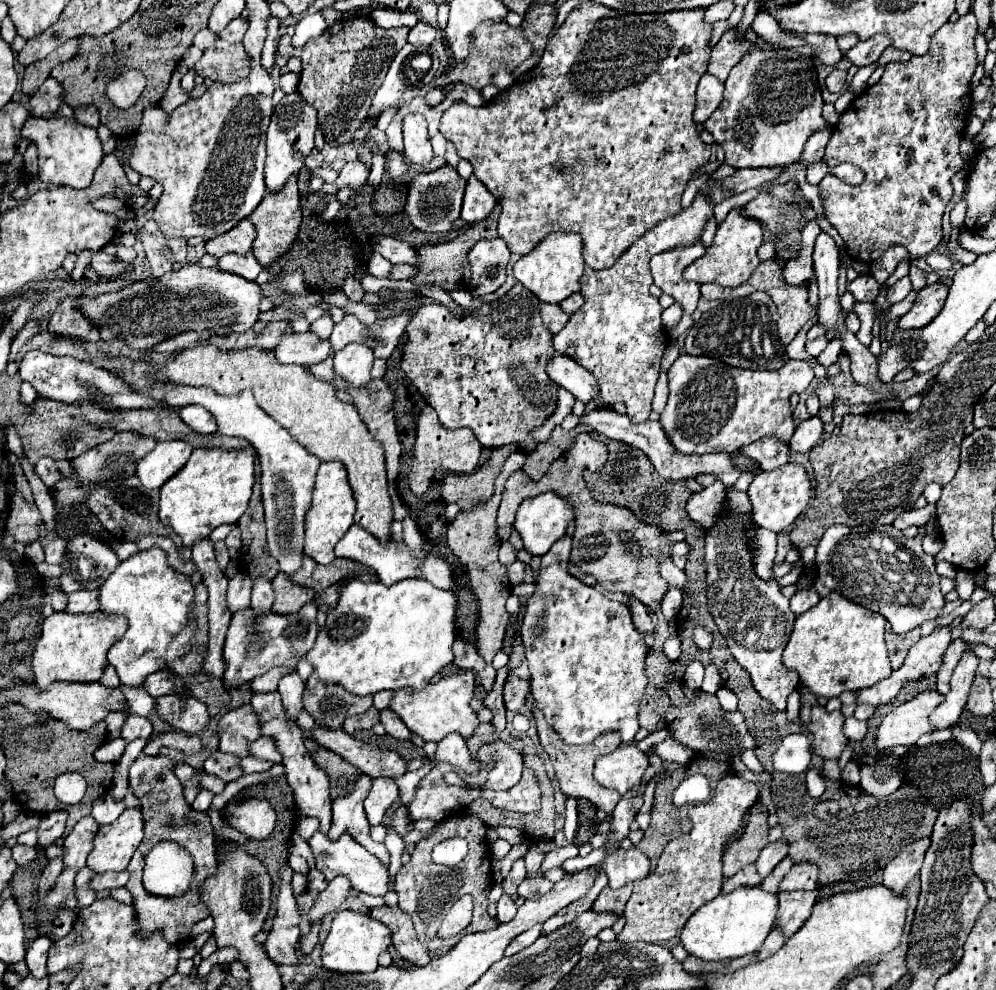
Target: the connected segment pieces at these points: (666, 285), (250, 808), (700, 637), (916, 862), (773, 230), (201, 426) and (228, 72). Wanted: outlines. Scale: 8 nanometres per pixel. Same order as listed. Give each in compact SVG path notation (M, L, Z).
M698 242L694 246L660 252L656 256L652 256L652 260L650 260L650 272L652 272L654 284L658 288L662 288L664 294L672 296L684 308L684 316L669 332L674 340L694 325L692 312L696 310L696 304L700 300L700 286L696 282L684 280L682 272L696 258L704 256L704 252L706 252L704 246Z
M244 800L228 806L228 820L232 828L242 832L246 838L264 840L272 834L276 824L276 812L268 800Z
M696 628L694 630L694 642L698 648L710 648L712 644L712 634L706 628Z
M922 838L902 848L902 852L884 866L882 884L890 888L892 892L902 894L908 888L908 884L914 880L914 876L918 874L928 846L930 846L930 838Z
M796 178L784 184L772 184L770 188L760 190L758 196L750 200L746 206L742 206L740 214L766 224L772 236L802 230L808 220L816 218L816 212L810 206L800 208L796 204L796 190Z
M184 406L180 410L180 418L194 430L200 434L216 434L216 422L214 416L200 406Z
M222 38L216 40L214 46L204 50L202 58L192 66L196 76L210 78L212 82L238 82L248 76L250 62L244 46L230 44Z

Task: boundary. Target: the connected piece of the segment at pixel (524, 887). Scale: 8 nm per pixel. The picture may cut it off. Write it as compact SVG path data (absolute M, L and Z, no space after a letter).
M546 876L524 878L522 884L518 886L518 896L522 896L522 898L538 898L540 894L548 892L550 888L552 888L552 882Z

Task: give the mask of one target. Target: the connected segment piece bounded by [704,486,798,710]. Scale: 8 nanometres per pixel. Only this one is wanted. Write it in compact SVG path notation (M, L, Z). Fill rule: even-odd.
M726 486L726 502L722 516L706 532L706 580L708 580L708 610L726 638L726 644L736 662L746 668L756 692L772 702L778 710L786 710L788 694L798 686L796 672L784 668L780 656L794 628L794 614L788 598L782 596L776 580L760 580L754 572L754 548L750 500L746 492Z

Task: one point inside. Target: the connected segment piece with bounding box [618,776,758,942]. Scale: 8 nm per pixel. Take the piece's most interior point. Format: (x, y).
(689, 873)

